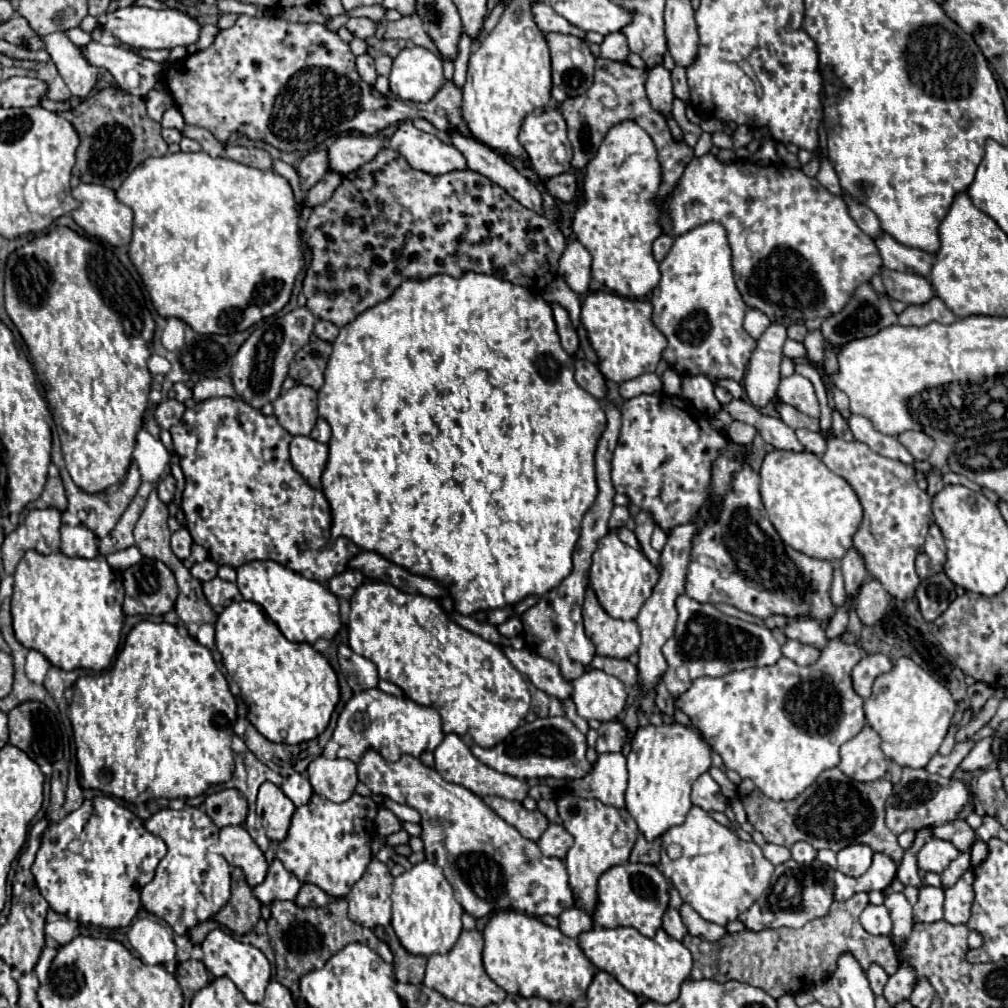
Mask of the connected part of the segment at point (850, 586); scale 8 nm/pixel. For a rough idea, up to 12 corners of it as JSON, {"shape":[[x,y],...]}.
{"shape":[[855,547],[841,559],[845,589],[857,593],[867,577],[865,563]]}

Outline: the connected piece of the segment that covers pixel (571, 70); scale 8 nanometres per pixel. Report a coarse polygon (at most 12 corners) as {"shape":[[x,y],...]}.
{"shape":[[547,33],[553,99],[593,85],[595,55],[575,35]]}

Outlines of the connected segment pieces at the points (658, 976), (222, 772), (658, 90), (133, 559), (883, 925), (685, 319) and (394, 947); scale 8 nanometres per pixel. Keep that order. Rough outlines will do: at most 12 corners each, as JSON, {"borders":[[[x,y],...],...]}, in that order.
{"borders":[[[595,927],[579,947],[627,991],[671,1003],[693,965],[663,929]],[[141,621],[79,677],[83,789],[127,803],[231,779],[209,649]],[[663,65],[649,69],[647,97],[663,117],[671,115],[673,85]],[[133,545],[107,555],[115,571],[125,571],[143,559]],[[867,905],[859,915],[865,931],[887,935],[891,917],[885,905]],[[725,229],[675,237],[649,303],[679,375],[741,381],[755,339]],[[395,935],[389,943],[399,983],[423,983],[427,959],[407,953]]]}

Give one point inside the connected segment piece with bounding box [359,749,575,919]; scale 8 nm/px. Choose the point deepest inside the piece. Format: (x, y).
(491, 866)

